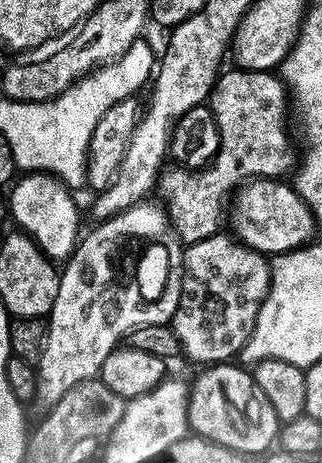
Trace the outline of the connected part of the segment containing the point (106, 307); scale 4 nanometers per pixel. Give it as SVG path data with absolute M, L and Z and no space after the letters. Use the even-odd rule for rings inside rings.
M147 198L142 201L141 204L133 204L132 207L124 210L123 212L117 212L112 218L95 223L94 229L90 233L83 235L81 239L74 245L74 251L70 253L68 259L65 261L66 269L61 269L58 277L58 289L56 290L56 302L52 302L52 310L46 320L46 341L42 347L42 356L36 361L36 367L38 370L38 381L36 382L36 394L32 401L33 407L39 408L39 413L44 414L48 410L52 410L52 406L56 406L56 402L60 402L60 398L64 398L64 394L68 390L72 390L72 386L76 386L76 382L81 380L95 379L101 373L104 366L104 358L108 358L108 354L112 354L114 348L119 347L129 337L130 333L134 329L144 326L145 324L170 324L174 319L176 310L178 309L178 299L182 297L182 253L184 251L184 245L179 240L178 235L174 233L174 228L170 224L170 217L166 215L166 209L161 203L155 202L153 199ZM146 247L154 248L166 248L166 285L162 288L162 293L155 298L154 301L149 304L146 301L146 296L142 293L142 288L138 285L138 263L142 260L142 251Z

